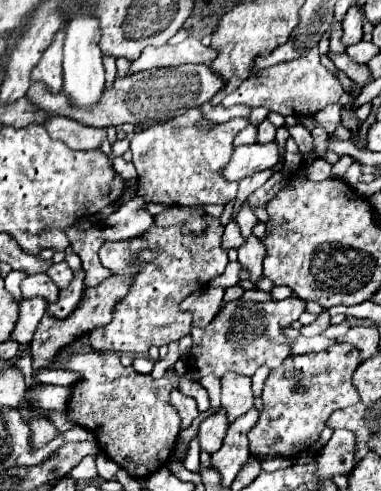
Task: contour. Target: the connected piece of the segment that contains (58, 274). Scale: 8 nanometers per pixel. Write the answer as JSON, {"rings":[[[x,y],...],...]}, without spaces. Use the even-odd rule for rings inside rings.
{"rings":[[[67,262],[53,264],[53,266],[47,270],[47,276],[49,276],[59,288],[67,288],[69,282],[73,280],[73,272],[71,272],[71,268],[67,266]]]}

